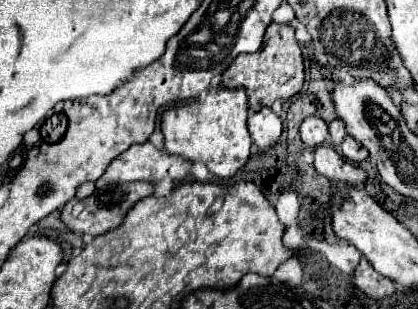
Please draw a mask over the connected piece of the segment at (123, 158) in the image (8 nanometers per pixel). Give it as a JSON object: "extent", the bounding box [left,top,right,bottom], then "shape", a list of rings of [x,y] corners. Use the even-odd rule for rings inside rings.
{"extent":[97,143,191,187],"shape":[[[141,143],[131,145],[125,153],[121,153],[113,163],[107,167],[105,175],[97,179],[97,187],[105,187],[109,183],[121,183],[121,181],[149,181],[157,183],[159,179],[173,179],[175,183],[181,183],[189,177],[191,163],[181,157],[173,157],[161,149],[157,149],[153,143]]]}

